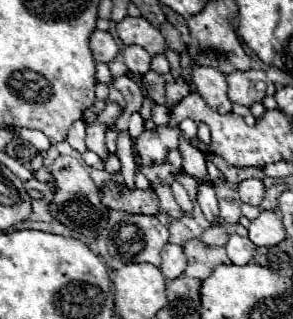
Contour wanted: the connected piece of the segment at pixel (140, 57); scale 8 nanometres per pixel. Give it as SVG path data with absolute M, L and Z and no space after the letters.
M126 46L122 54L124 54L124 62L126 62L130 72L146 74L150 70L152 56L142 46Z

